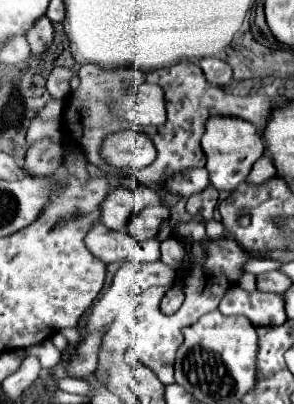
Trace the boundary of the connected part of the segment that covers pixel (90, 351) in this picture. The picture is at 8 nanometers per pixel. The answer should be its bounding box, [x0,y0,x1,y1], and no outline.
[68,333,101,378]

